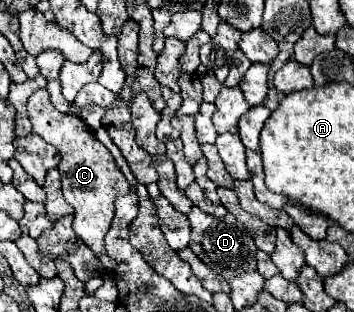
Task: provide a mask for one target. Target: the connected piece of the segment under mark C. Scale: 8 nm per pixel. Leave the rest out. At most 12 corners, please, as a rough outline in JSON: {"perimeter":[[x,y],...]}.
{"perimeter":[[29,110],[61,154],[75,234],[105,264],[115,200],[129,192],[81,118]]}

